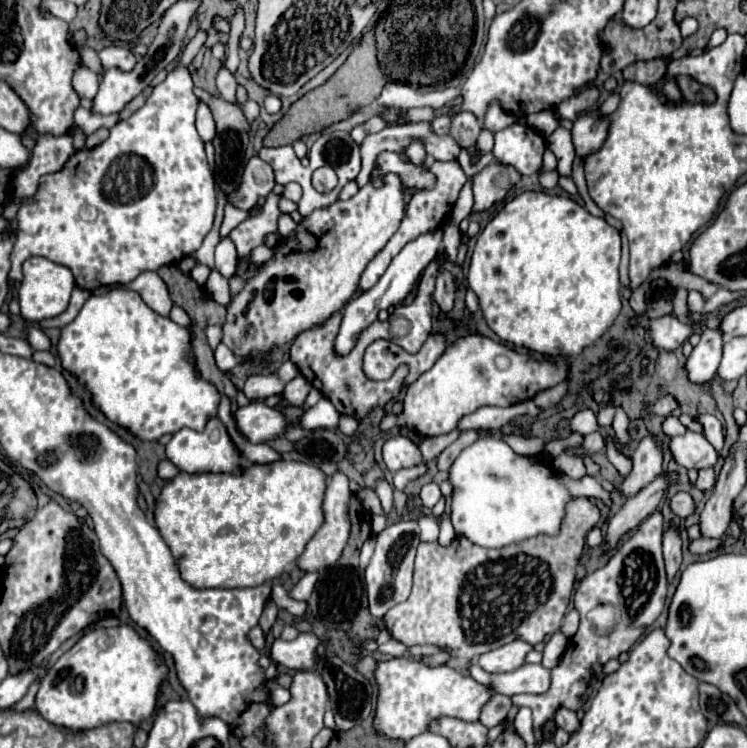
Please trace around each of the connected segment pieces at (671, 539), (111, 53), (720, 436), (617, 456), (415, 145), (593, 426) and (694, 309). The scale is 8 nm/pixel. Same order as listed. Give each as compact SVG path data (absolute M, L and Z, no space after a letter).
M668 528L664 532L664 564L668 582L672 582L682 564L682 540L678 532L674 532L674 528Z
M108 46L100 52L100 60L104 68L112 68L112 66L120 66L122 70L132 70L132 66L136 64L136 58L130 50L122 48L122 46Z
M698 414L694 418L702 424L704 438L720 452L724 447L724 428L720 424L720 420L711 414Z
M608 440L608 460L612 462L612 466L614 466L622 476L628 476L630 458L626 458L622 452L618 452L618 446L616 446L614 440Z
M419 140L412 142L403 153L405 158L415 165L421 164L426 157L425 148Z
M580 410L572 420L570 420L570 428L582 436L596 432L598 430L598 422L596 416L590 410Z
M696 290L688 292L688 308L690 308L692 314L700 314L700 312L702 312L702 308L704 308L704 298L702 298L700 292L696 292Z

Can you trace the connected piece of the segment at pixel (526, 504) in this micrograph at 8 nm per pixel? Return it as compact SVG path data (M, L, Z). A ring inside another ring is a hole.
M478 438L474 444L464 448L454 464L450 466L448 482L454 486L452 504L450 504L450 520L456 536L466 536L470 542L482 548L506 548L510 544L534 538L534 536L556 536L560 532L560 524L566 516L566 504L584 496L584 498L600 498L604 504L610 504L610 494L602 490L600 480L594 476L584 476L580 480L572 480L564 472L554 470L552 458L546 454L522 456L516 454L504 440L500 438Z

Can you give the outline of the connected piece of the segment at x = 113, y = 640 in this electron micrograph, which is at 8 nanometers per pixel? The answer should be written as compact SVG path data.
M120 624L112 628L90 630L48 668L36 694L36 710L50 724L64 726L70 730L90 730L96 726L104 726L108 722L140 724L142 720L154 714L158 690L166 676L168 666L164 658L150 646L146 638L140 638L132 626Z

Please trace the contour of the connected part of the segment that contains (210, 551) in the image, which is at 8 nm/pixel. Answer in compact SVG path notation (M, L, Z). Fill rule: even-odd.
M276 460L270 464L250 464L246 468L242 468L240 474L224 474L224 472L202 472L202 474L188 474L188 472L180 472L176 478L172 478L154 508L154 518L156 518L156 526L162 534L162 538L166 540L166 544L170 546L174 558L178 560L180 566L180 574L182 578L194 586L194 588L248 588L248 586L260 586L264 582L276 580L282 576L284 568L288 564L294 564L298 560L298 556L304 552L308 540L316 534L316 530L324 524L324 510L322 510L322 500L324 500L324 490L326 490L326 474L312 466L312 464L304 464L304 462L294 462L294 460Z

